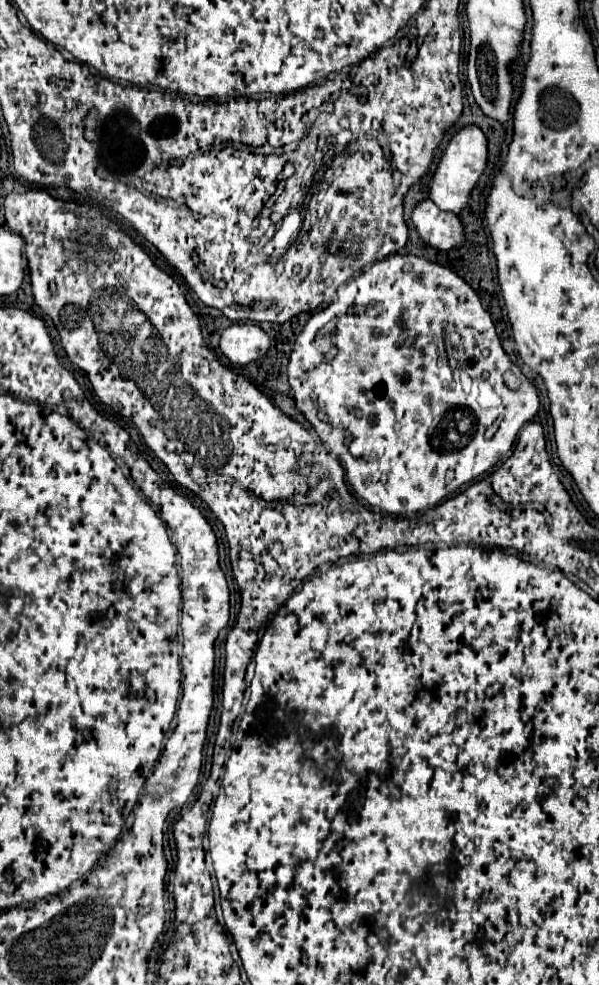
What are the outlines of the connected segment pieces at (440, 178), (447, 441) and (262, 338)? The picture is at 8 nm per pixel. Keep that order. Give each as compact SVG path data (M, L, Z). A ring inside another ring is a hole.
M469 125L469 127L461 129L461 131L457 131L453 135L453 139L449 141L449 145L447 145L447 149L445 149L445 153L443 153L443 157L439 161L439 167L437 167L435 175L433 175L431 193L429 193L431 201L443 211L459 215L467 207L467 203L471 199L471 191L477 185L481 173L485 171L487 153L489 153L487 151L487 137L483 135L483 131L479 127Z
M393 253L385 257L383 261L377 261L373 265L367 265L363 269L363 273L355 279L351 279L347 285L343 285L337 293L337 299L321 309L315 311L309 321L305 323L305 327L301 329L301 333L295 339L291 357L289 357L289 365L287 365L287 377L289 377L289 387L293 391L293 399L297 409L305 415L305 419L311 423L311 427L317 433L317 439L321 441L321 445L333 455L337 457L347 473L349 483L353 485L354 494L358 499L371 508L377 508L382 513L393 515L406 515L413 511L423 511L429 507L435 507L437 503L441 503L441 499L445 499L447 495L451 495L457 487L461 487L463 483L469 483L473 479L477 479L479 475L487 473L489 469L493 469L503 457L505 453L511 449L517 433L521 431L521 427L525 423L529 423L537 411L539 411L539 395L535 391L535 387L525 379L525 375L519 371L519 367L515 367L509 357L505 355L505 351L501 349L501 341L495 333L495 325L489 317L489 313L483 309L477 293L457 275L453 273L449 267L441 267L439 263L431 263L423 257L415 257L411 254ZM443 315L459 315L461 321L467 325L471 321L473 315L473 325L479 325L479 349L485 349L485 361L491 361L491 367L485 367L485 375L497 375L499 379L499 393L503 393L503 401L499 407L491 407L491 409L477 409L477 397L473 393L465 393L459 387L455 387L453 383L453 371L447 365L447 357L445 357L445 341L444 341L444 325L441 331L441 321ZM511 369L517 379L521 381L517 391L509 391L505 389L503 383L503 373Z
M235 323L221 335L221 351L235 365L249 365L269 351L269 337L255 323Z

